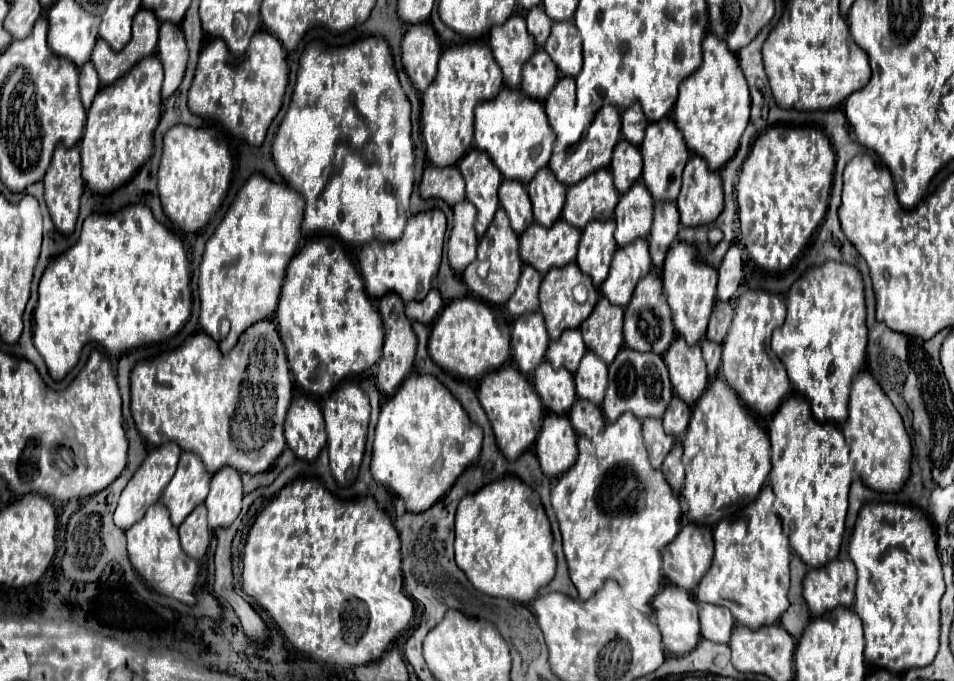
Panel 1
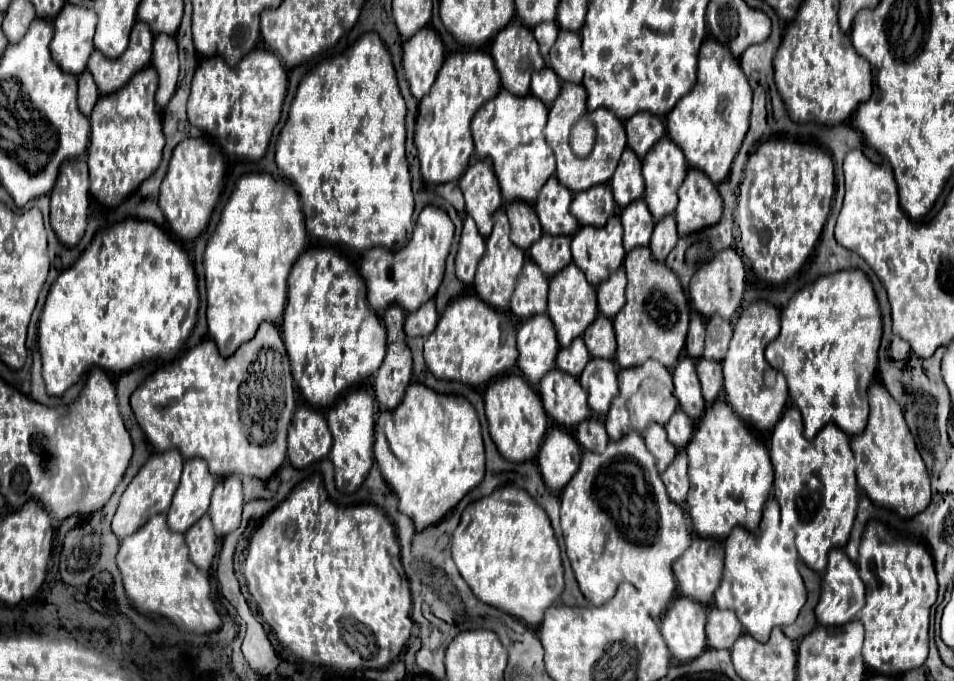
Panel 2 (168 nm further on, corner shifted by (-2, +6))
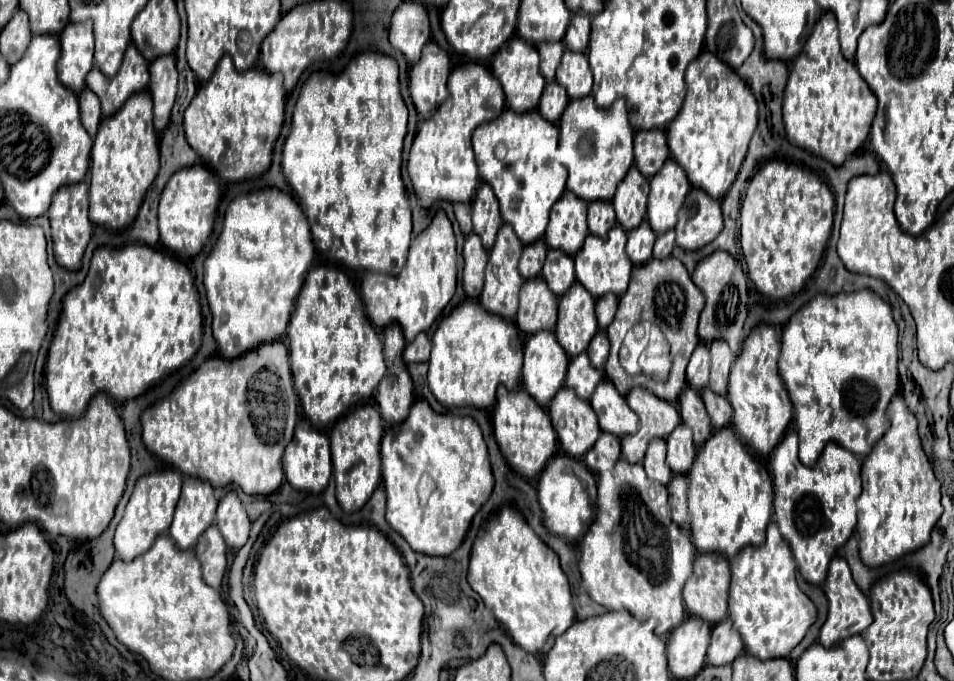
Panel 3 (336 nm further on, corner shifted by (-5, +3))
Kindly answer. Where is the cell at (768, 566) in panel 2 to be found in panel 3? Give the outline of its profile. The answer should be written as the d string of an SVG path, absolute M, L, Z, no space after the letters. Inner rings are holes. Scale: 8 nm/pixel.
M770 523L766 529L766 541L762 545L748 545L730 561L732 569L732 609L730 609L730 597L728 597L728 617L732 619L736 631L740 631L740 637L744 641L744 651L754 655L756 659L788 659L792 649L804 639L808 629L816 623L816 607L814 603L798 589L796 583L796 563L792 557L792 551L788 551L788 543L782 539L776 523Z

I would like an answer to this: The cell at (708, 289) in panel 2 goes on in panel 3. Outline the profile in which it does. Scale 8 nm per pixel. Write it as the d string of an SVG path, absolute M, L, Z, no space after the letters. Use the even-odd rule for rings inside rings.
M716 251L710 257L704 257L692 275L692 281L696 287L702 289L706 297L706 305L700 313L700 327L698 335L700 341L710 343L712 339L724 339L734 355L740 355L742 341L744 341L744 321L748 315L746 301L748 301L748 285L746 285L746 275L742 267L728 255L726 251Z

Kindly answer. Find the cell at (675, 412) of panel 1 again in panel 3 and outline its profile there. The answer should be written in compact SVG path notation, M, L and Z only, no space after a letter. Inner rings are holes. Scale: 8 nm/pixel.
M682 423L666 437L668 457L666 463L672 475L686 475L692 467L692 459L696 457L696 447L692 443L692 433Z

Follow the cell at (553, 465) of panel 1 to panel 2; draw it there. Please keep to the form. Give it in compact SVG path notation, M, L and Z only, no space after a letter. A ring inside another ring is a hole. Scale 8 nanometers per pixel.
M551 426L537 456L541 476L549 490L561 492L563 486L573 478L573 472L577 472L579 462L581 446L577 444L575 436L571 432L561 432L557 426Z

